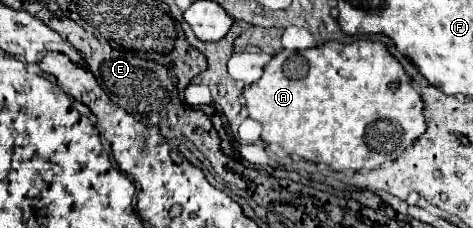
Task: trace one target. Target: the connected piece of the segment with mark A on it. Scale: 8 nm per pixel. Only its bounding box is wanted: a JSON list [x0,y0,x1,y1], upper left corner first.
[244,39,426,171]

